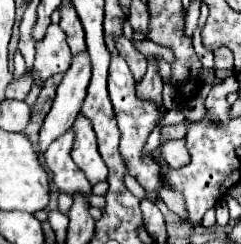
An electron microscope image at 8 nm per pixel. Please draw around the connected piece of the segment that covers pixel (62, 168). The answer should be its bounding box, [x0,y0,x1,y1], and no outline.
[43,129,93,199]

